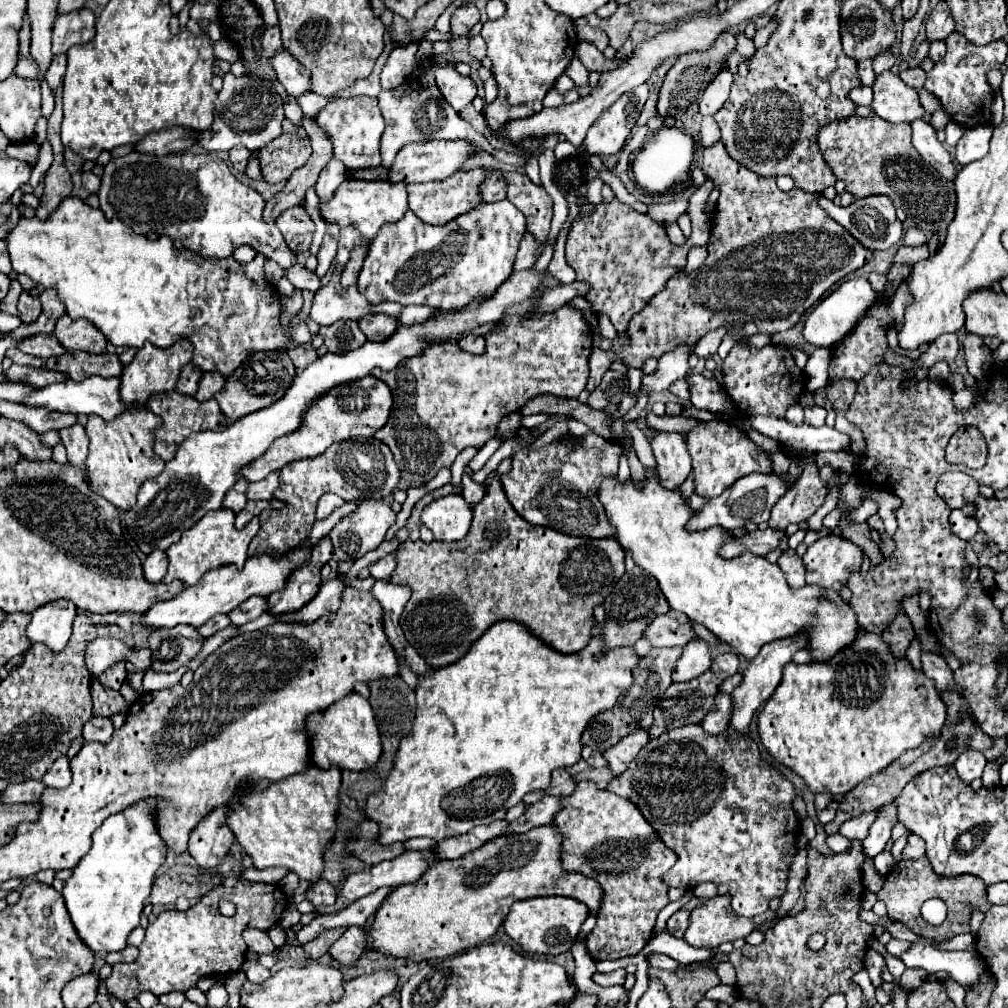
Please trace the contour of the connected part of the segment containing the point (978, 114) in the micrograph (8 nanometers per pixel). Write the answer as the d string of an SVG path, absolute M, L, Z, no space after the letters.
M951 33L945 39L947 53L945 57L935 63L935 67L927 73L925 89L933 93L945 113L959 123L961 127L975 127L975 125L989 125L991 123L991 103L993 103L993 89L987 83L987 73L991 69L999 69L1007 57L1007 45L1003 41L995 41L991 45L977 47L965 35Z

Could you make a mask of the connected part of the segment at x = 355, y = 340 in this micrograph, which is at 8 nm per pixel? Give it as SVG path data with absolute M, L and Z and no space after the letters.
M339 321L329 327L321 327L319 333L325 339L325 347L329 353L349 353L353 349L359 349L367 339L361 333L357 321Z

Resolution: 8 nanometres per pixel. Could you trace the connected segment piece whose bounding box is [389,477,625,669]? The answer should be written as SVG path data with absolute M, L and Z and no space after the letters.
M495 477L487 487L487 495L473 507L473 523L463 541L457 543L423 543L405 541L397 549L397 569L391 583L411 587L411 599L401 615L401 627L409 645L433 669L455 663L467 653L473 641L497 621L517 621L525 625L537 639L559 653L577 653L591 639L593 607L603 603L615 581L625 573L625 555L617 539L581 539L567 537L555 529L535 527L515 513L505 491Z

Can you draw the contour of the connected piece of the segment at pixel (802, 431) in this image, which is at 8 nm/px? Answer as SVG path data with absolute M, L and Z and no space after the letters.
M759 415L749 419L753 427L779 441L781 445L791 445L797 451L807 451L807 453L819 453L819 451L841 451L847 447L851 441L847 435L829 429L829 427L811 427L807 423L795 425L787 421L785 417L775 417L775 415Z

